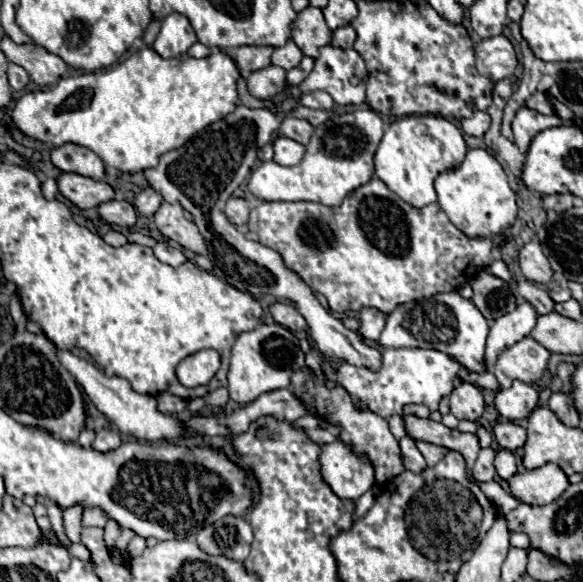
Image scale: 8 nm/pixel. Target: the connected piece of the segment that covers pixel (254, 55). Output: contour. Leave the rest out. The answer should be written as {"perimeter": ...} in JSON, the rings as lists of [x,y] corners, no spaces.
{"perimeter":[[[258,45],[236,47],[236,63],[238,63],[242,75],[254,73],[258,69],[272,65],[272,61],[270,61],[272,51],[274,51],[274,47],[258,47]]]}

